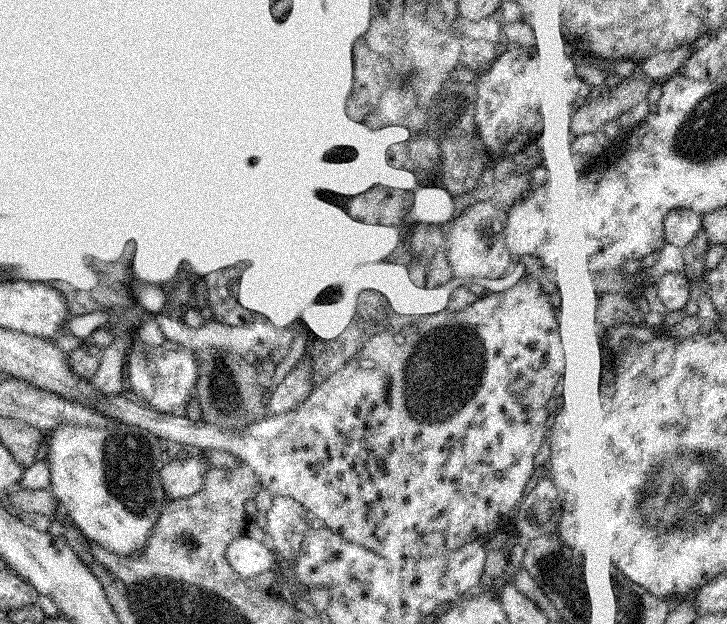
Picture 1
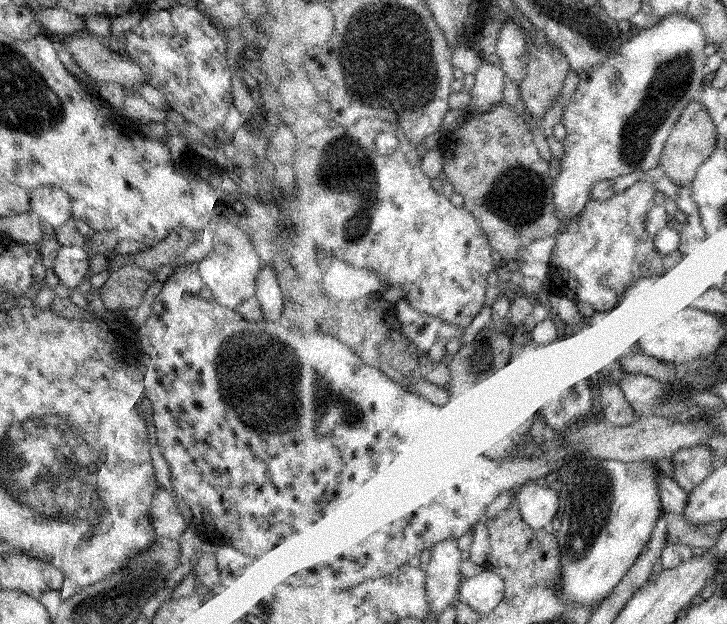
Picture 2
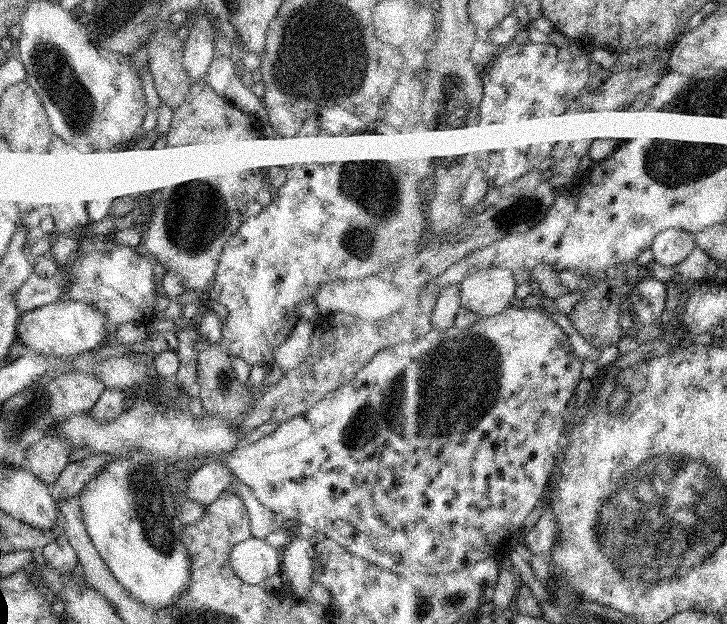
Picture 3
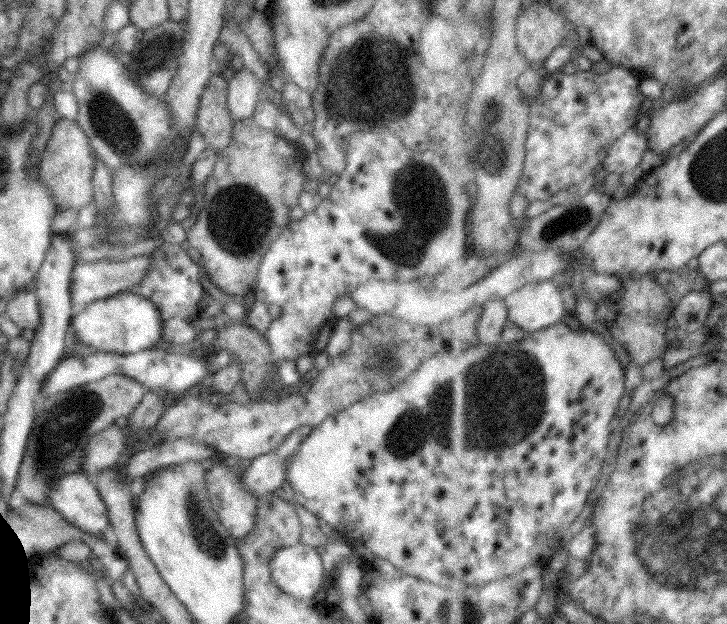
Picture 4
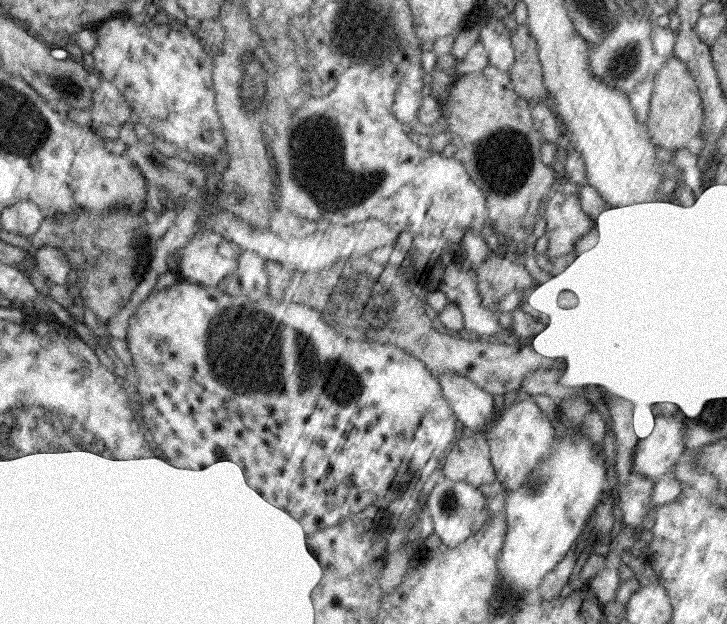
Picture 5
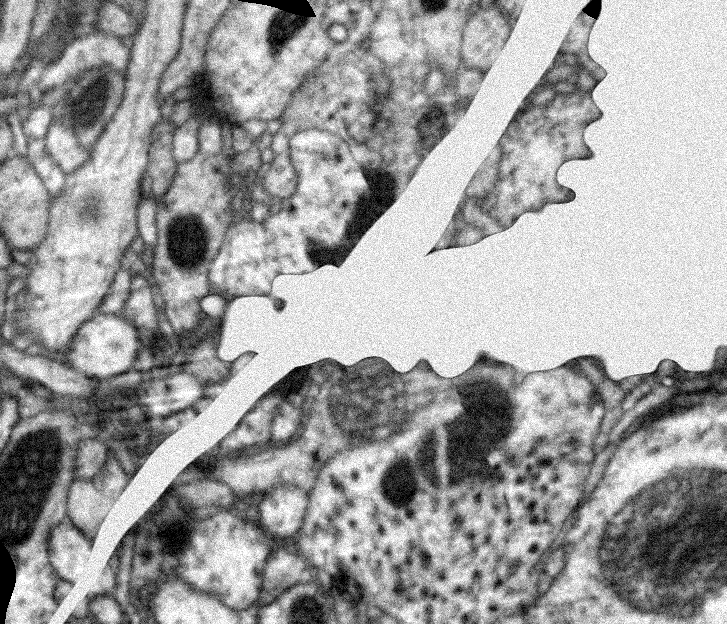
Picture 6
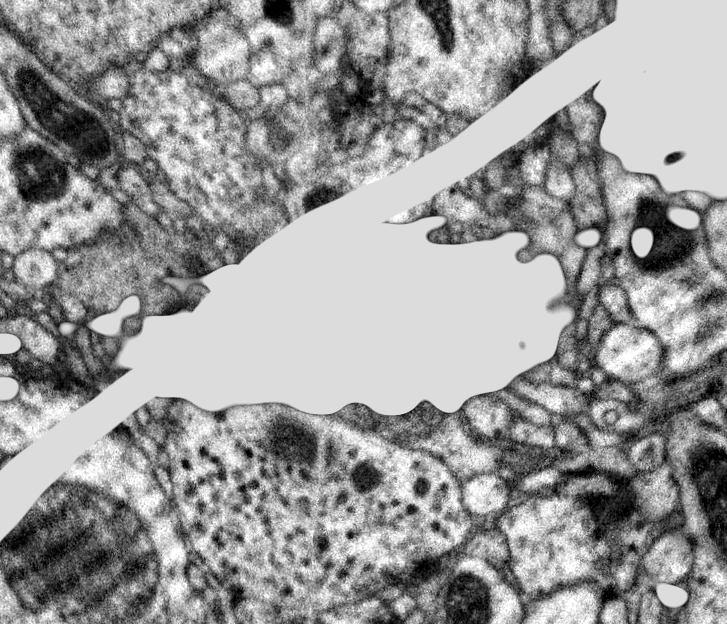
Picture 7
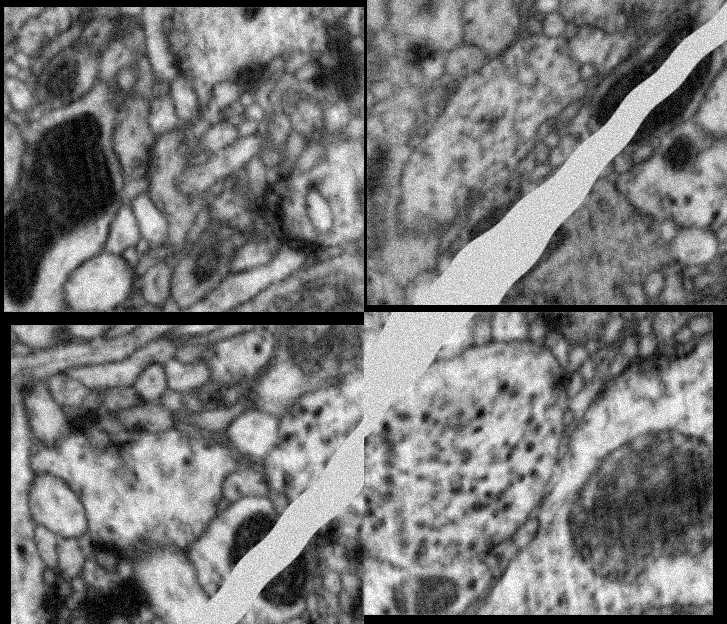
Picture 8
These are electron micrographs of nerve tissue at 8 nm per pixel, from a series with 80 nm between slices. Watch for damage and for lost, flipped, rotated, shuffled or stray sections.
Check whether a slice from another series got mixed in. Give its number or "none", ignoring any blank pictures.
none

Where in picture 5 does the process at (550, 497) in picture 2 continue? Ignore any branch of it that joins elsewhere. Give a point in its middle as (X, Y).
(476, 411)

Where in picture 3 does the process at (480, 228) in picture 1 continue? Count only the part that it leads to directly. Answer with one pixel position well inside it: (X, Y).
(487, 293)

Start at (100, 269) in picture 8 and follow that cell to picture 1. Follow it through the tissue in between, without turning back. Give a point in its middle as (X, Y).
(26, 306)

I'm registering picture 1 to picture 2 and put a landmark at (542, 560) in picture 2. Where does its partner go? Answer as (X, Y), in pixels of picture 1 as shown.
(181, 525)

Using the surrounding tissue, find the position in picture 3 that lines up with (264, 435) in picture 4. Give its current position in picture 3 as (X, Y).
(218, 438)

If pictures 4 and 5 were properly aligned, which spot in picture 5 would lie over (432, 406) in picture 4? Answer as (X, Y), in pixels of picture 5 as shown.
(314, 352)

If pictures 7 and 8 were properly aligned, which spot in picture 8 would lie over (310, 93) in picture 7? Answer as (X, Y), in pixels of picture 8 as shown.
(395, 48)

